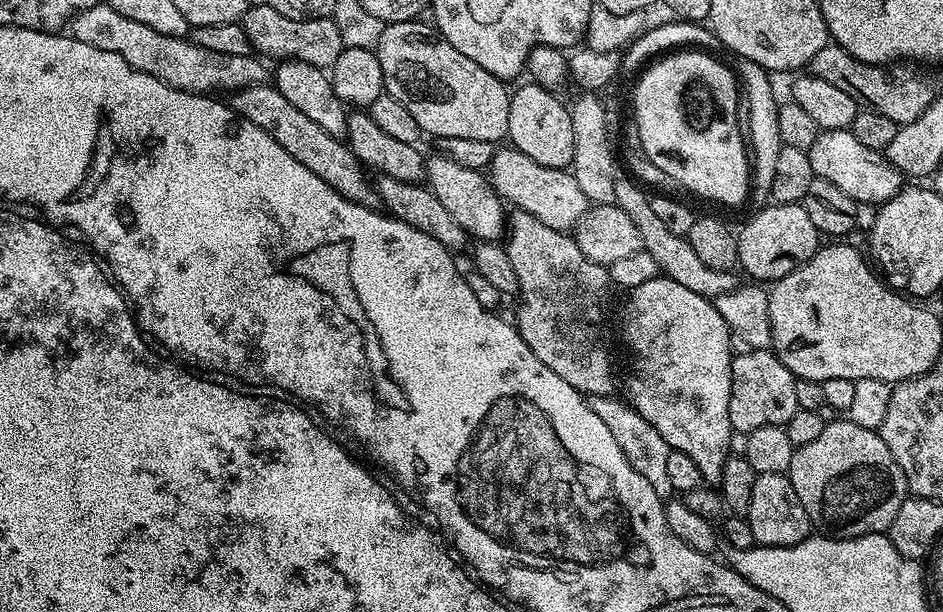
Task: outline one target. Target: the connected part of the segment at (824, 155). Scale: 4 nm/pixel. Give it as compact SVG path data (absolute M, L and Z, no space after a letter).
M847 128L821 131L808 147L808 157L812 167L812 175L817 180L834 182L842 194L846 194L856 203L870 203L875 206L885 204L902 187L900 171L887 160L884 152L870 150L870 146L862 146L858 138Z

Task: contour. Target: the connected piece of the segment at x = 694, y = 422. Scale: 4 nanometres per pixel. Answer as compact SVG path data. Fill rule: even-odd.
M661 274L650 278L650 282L642 282L642 286L631 289L627 296L624 340L632 351L627 403L658 430L671 451L686 454L697 463L705 485L719 485L722 466L728 461L731 446L730 386L734 337L709 297L686 290L686 286L674 282L669 276Z

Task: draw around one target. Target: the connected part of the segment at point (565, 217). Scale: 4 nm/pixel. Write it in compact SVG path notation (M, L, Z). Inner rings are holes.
M511 146L501 147L493 158L490 183L497 196L513 209L532 214L538 218L538 222L546 222L546 226L559 232L575 229L576 223L590 207L586 194L582 194L571 171L542 166L534 162L534 158L526 158L526 154Z

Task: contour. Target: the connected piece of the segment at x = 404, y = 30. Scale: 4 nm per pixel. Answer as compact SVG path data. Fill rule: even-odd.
M419 19L407 20L406 22L398 22L397 24L389 24L385 27L384 32L380 36L380 40L376 43L375 53L378 62L382 66L382 78L384 79L384 91L389 96L398 98L398 102L402 102L402 106L406 106L406 110L410 110L414 122L418 122L421 133L434 136L434 138L472 138L481 139L484 142L497 143L503 141L508 134L508 119L510 118L510 88L505 81L499 80L494 74L490 74L490 70L482 70L482 66L478 66L478 62L474 62L470 58L466 58L466 54L462 54L459 50L454 50L454 46L450 46L450 42L446 42L444 37L436 31L431 23L420 24Z

